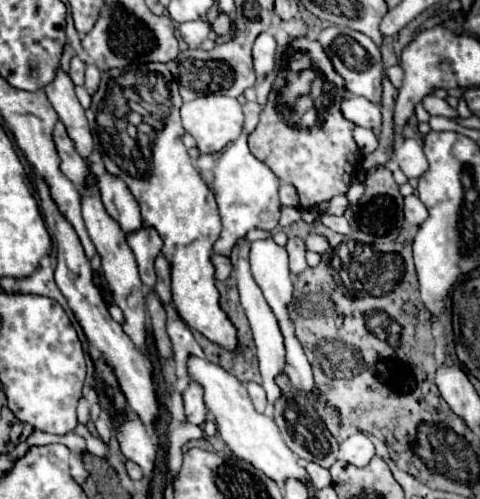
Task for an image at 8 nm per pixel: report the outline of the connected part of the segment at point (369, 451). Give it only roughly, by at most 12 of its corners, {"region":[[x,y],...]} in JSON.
{"region":[[363,433],[341,443],[339,457],[365,467],[375,447]]}

